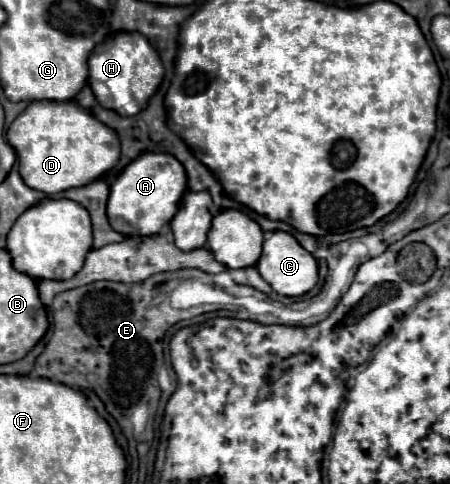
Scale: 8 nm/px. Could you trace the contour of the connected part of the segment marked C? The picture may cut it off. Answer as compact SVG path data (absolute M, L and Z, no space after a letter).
M285 231L267 233L267 239L263 243L263 253L257 261L257 271L261 273L261 277L267 283L271 283L275 293L287 295L287 297L305 295L317 283L317 261L315 261L315 257L309 251L305 251L293 235L289 235Z

